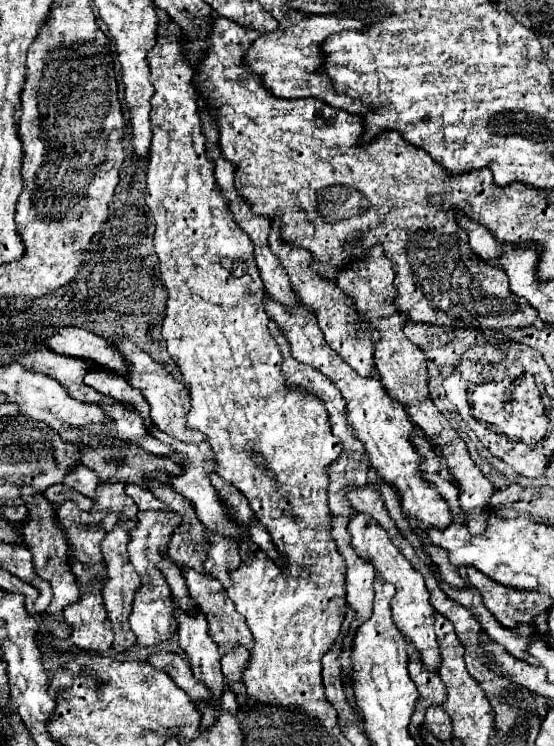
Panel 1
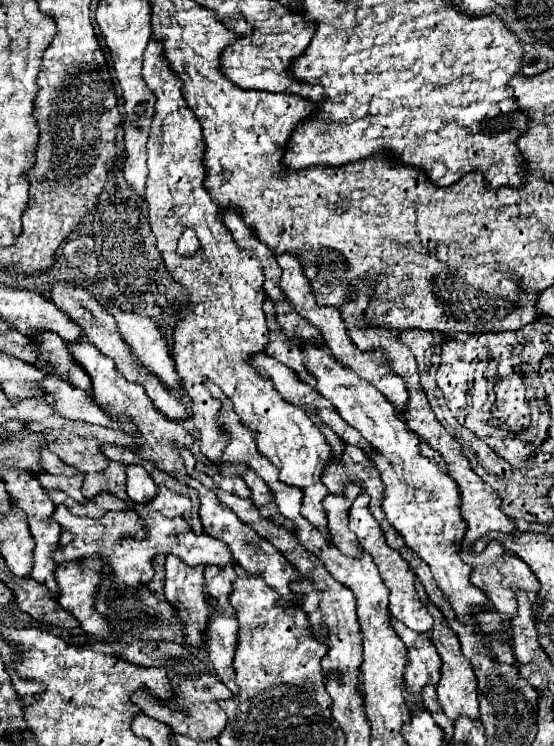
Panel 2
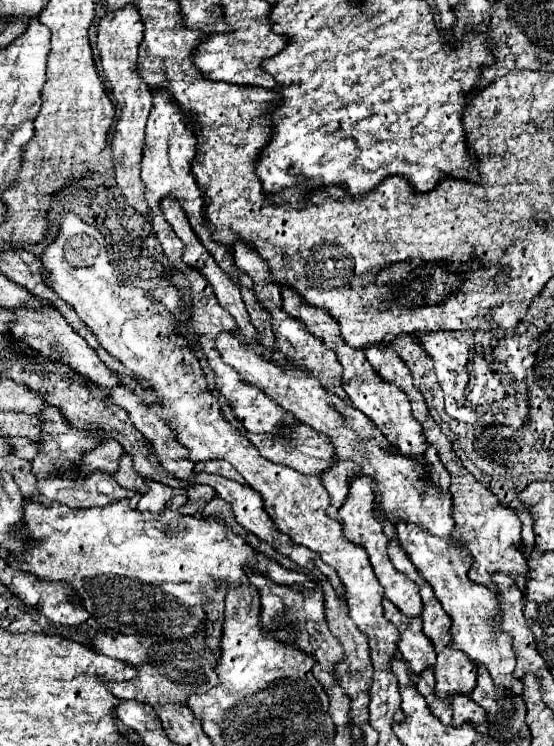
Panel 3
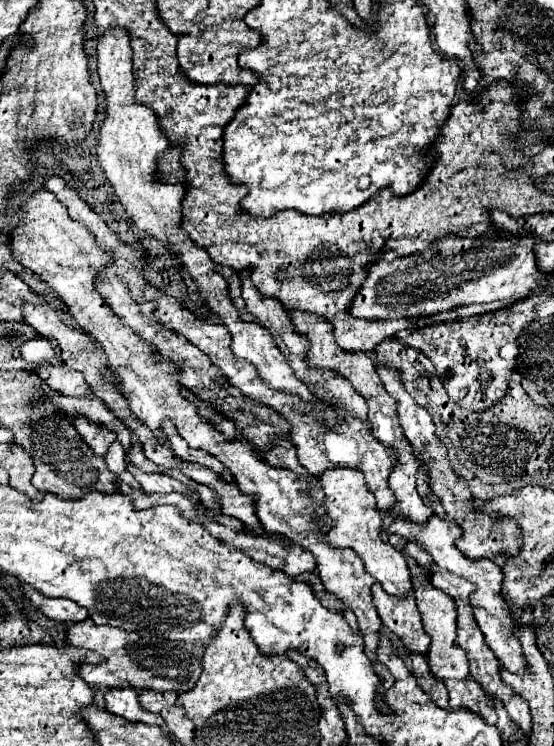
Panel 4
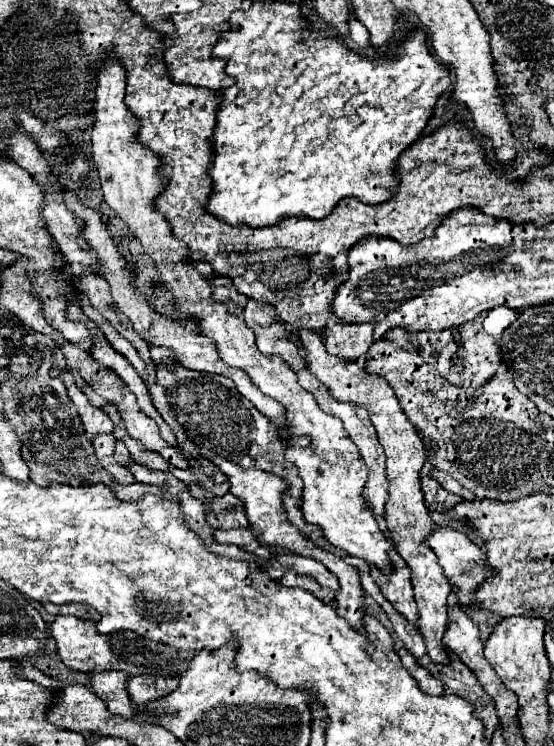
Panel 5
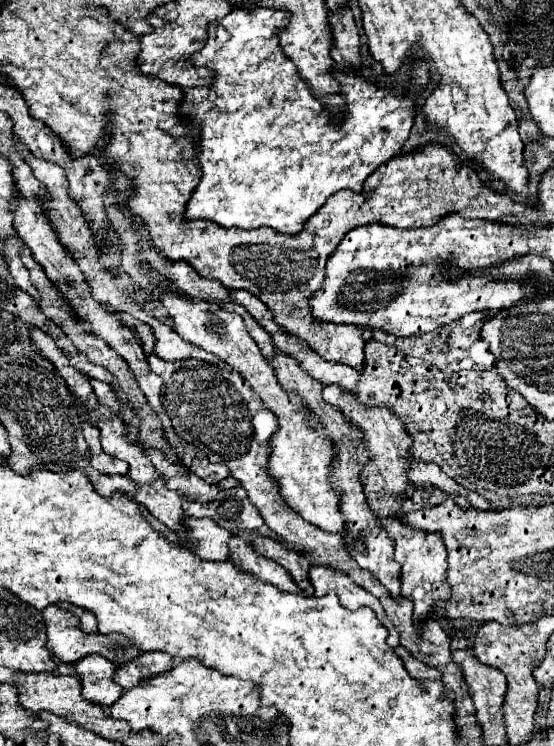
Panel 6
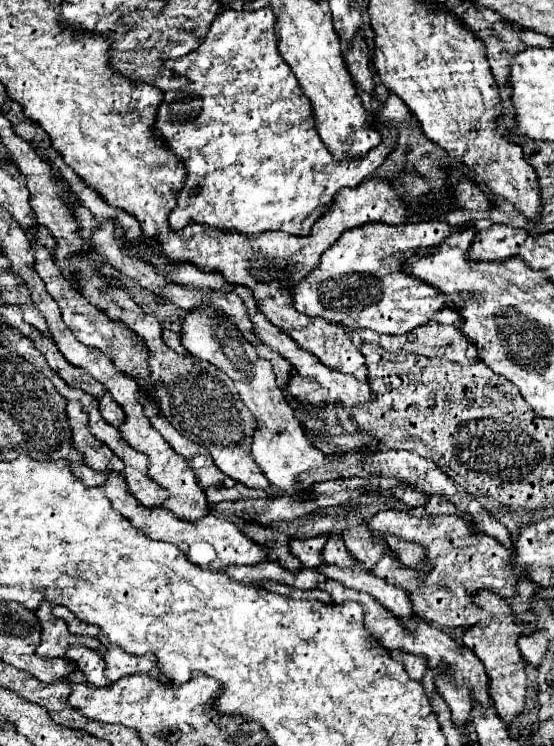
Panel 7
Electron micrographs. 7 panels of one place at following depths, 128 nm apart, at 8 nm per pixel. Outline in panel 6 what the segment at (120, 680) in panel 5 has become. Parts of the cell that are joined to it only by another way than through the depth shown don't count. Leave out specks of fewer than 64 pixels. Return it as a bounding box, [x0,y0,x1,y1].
[74,656,122,706]

